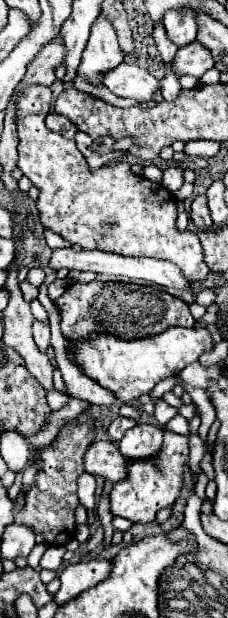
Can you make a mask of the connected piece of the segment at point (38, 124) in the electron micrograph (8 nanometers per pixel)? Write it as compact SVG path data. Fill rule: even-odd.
M35 85L35 89L21 91L17 101L17 133L19 133L19 161L17 167L27 175L39 189L37 211L43 227L61 235L71 245L81 245L81 249L101 249L127 257L155 257L173 261L189 281L203 281L209 273L203 261L203 249L195 233L177 231L175 219L175 197L161 183L153 183L143 175L131 173L129 163L109 163L99 169L89 169L85 157L75 147L73 139L65 139L47 129L45 117L51 109L51 89Z

